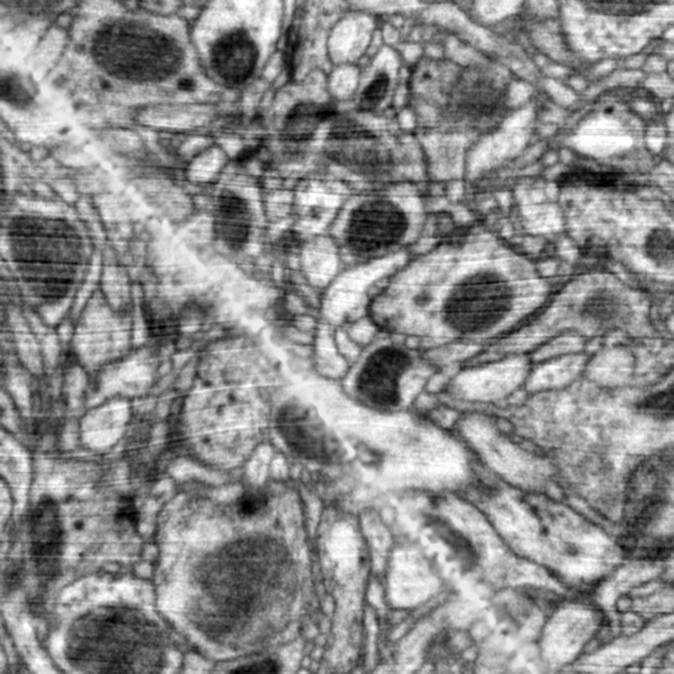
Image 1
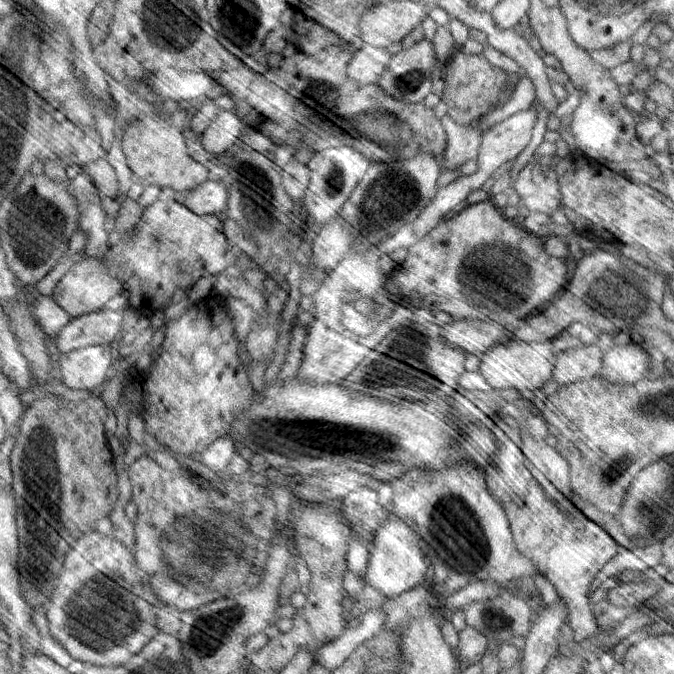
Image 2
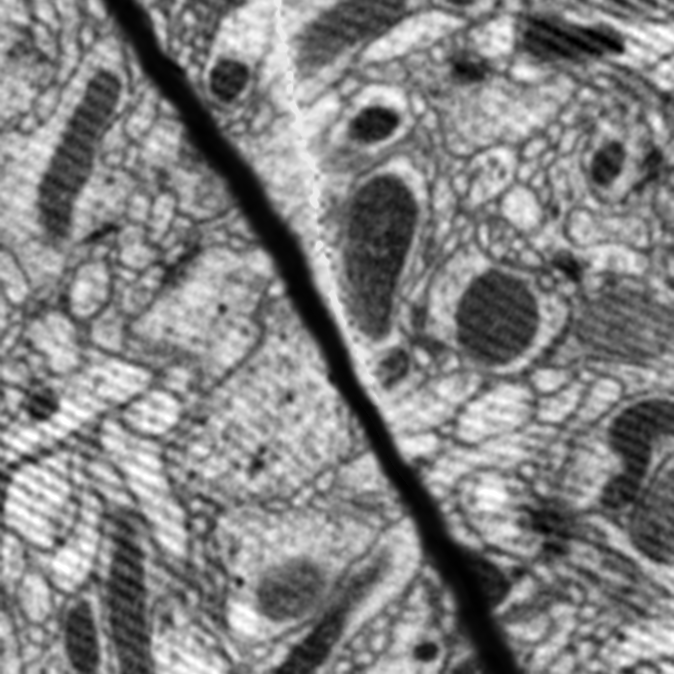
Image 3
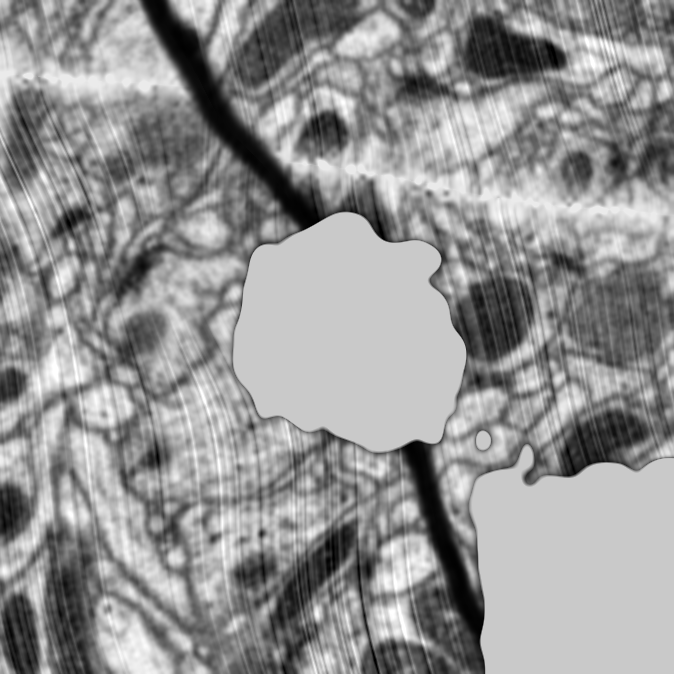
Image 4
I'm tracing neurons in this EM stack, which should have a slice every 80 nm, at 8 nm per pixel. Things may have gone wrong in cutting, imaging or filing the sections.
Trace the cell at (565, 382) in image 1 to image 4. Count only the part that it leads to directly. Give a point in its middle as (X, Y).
(525, 412)

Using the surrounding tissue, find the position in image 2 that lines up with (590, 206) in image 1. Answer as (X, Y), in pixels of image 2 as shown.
(589, 193)

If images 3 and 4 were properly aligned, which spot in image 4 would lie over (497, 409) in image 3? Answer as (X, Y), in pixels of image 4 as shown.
(482, 405)

